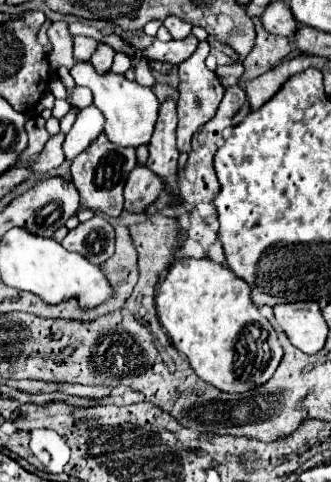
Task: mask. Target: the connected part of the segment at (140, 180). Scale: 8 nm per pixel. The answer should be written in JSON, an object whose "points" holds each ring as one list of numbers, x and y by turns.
{"points":[[136,166,126,180,124,188,124,210,130,214,146,212,148,206,162,192,162,182,146,166]]}

